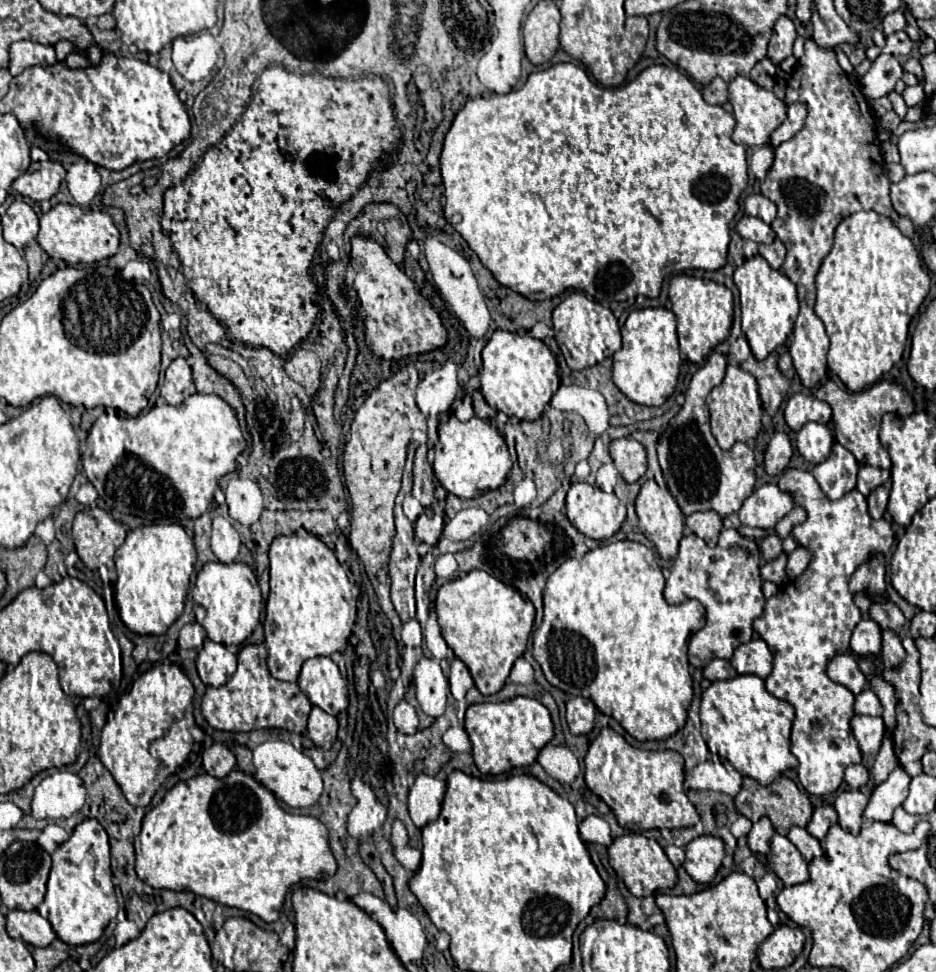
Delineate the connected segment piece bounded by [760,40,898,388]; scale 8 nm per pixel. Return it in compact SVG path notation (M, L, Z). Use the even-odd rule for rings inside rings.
M806 40L804 48L806 54L798 60L788 80L784 104L802 101L808 116L804 128L774 150L774 164L760 188L778 206L778 216L770 226L786 246L782 272L798 288L800 314L794 322L790 356L802 384L814 388L826 376L826 352L830 344L824 324L814 312L814 278L822 260L832 250L834 230L846 216L866 206L894 222L898 214L890 202L890 180L884 174L876 118L860 92L860 84L846 76L840 64L834 64L834 52L820 48L814 40Z

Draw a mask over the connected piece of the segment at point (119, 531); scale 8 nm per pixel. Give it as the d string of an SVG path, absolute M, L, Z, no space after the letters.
M86 508L76 514L74 524L72 524L72 538L74 538L75 550L80 556L80 560L90 568L96 570L102 578L103 588L114 584L116 580L116 568L114 568L114 550L124 542L126 529L124 525L116 521L109 512L104 512L100 508Z

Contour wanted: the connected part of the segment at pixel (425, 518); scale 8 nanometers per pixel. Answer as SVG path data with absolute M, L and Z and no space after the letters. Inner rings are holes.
M426 508L418 520L414 522L414 530L416 530L416 536L420 542L426 542L426 544L436 544L442 536L442 528L444 528L444 520L442 516L438 516L432 508Z

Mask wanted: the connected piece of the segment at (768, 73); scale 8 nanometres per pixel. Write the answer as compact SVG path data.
M766 58L762 62L758 62L752 72L750 72L750 80L762 88L768 88L772 90L774 86L774 78L776 78L776 66Z

